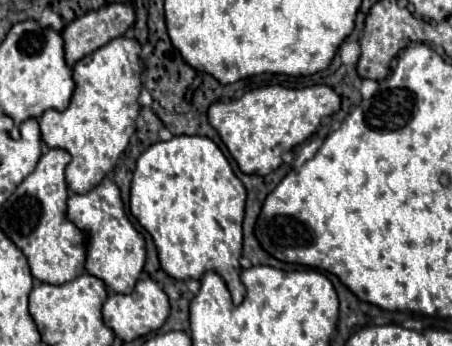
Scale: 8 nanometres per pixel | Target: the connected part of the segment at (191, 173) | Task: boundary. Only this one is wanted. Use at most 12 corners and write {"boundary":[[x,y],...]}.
{"boundary":[[207,136],[137,160],[131,214],[163,270],[241,304],[245,186]]}

